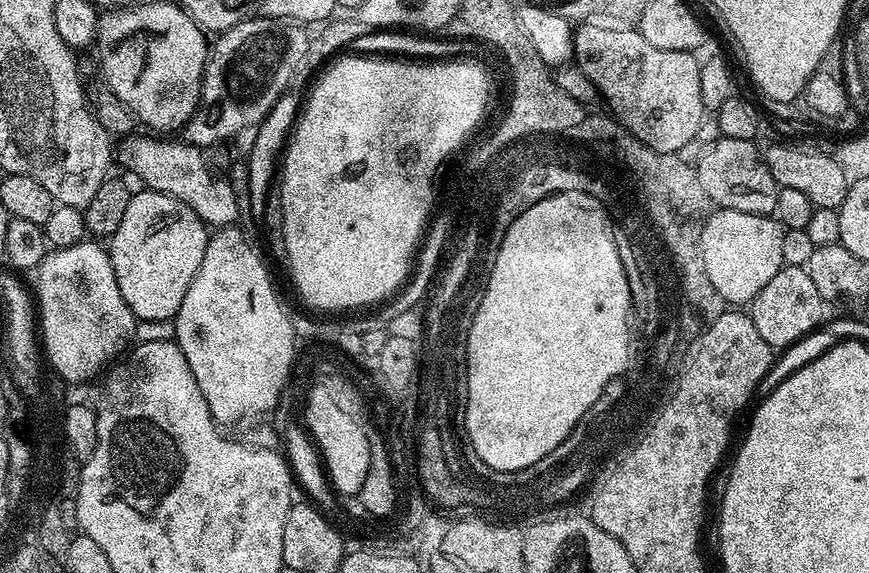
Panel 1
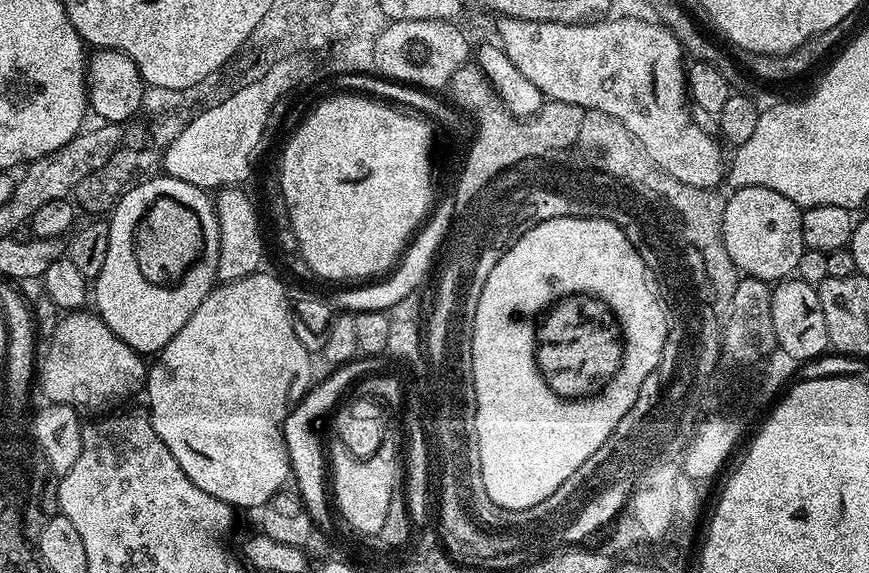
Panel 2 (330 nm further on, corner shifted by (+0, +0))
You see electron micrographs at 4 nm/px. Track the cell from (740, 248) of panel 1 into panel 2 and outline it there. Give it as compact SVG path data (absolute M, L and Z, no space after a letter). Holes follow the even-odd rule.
M750 186L738 188L725 202L725 220L722 222L726 251L733 265L744 276L779 282L796 272L805 250L802 242L801 209L790 198L782 198L769 188Z

